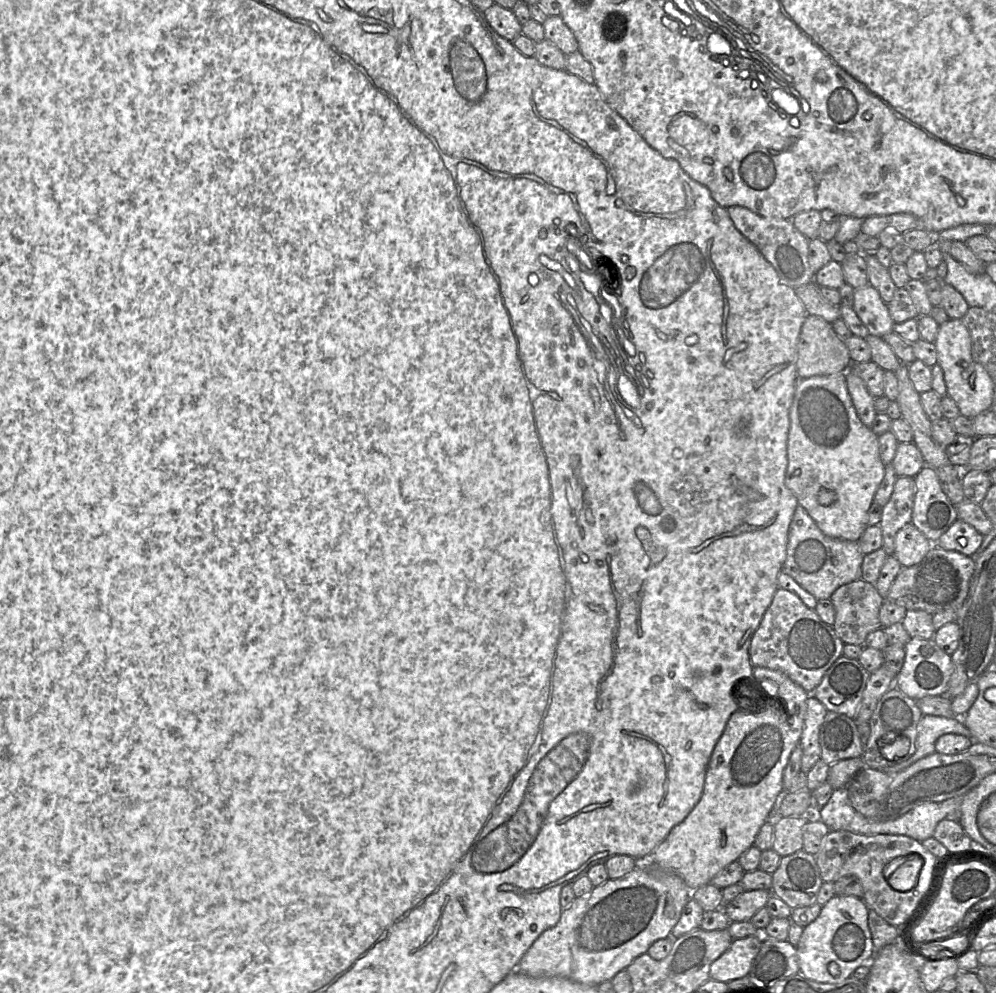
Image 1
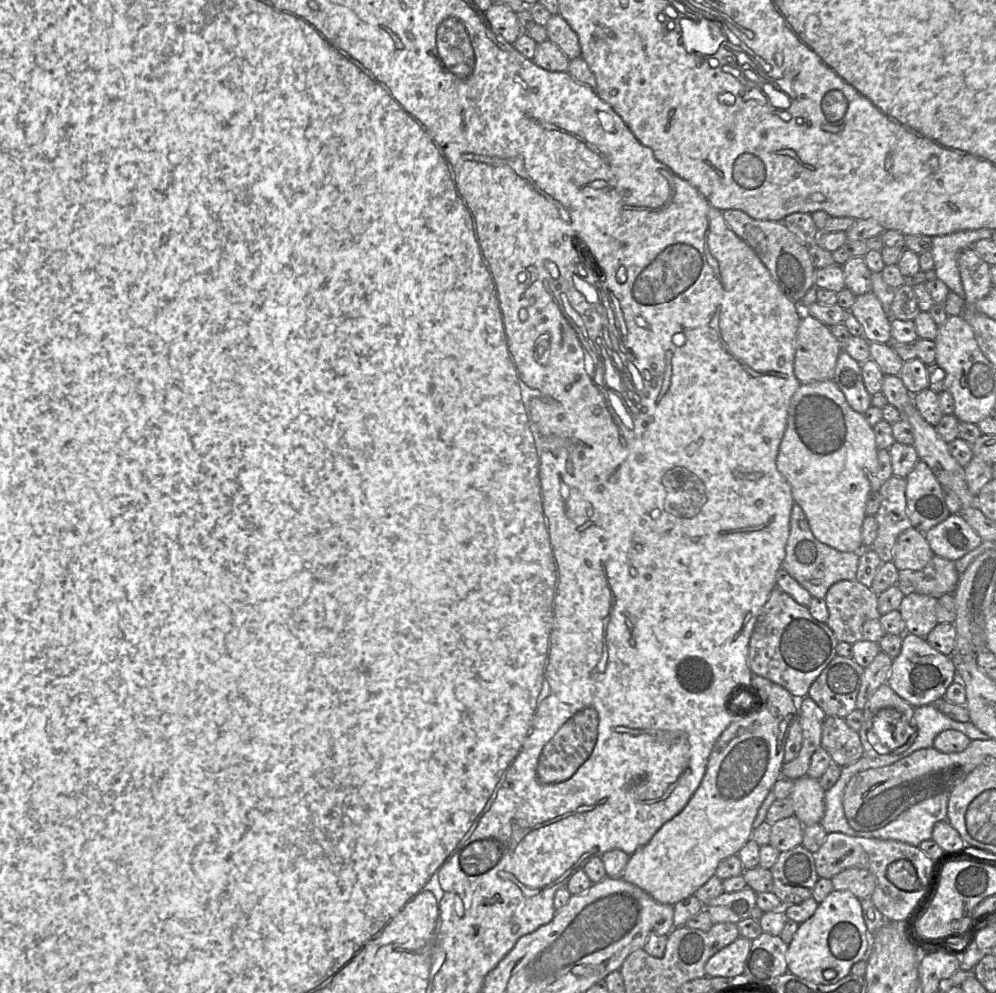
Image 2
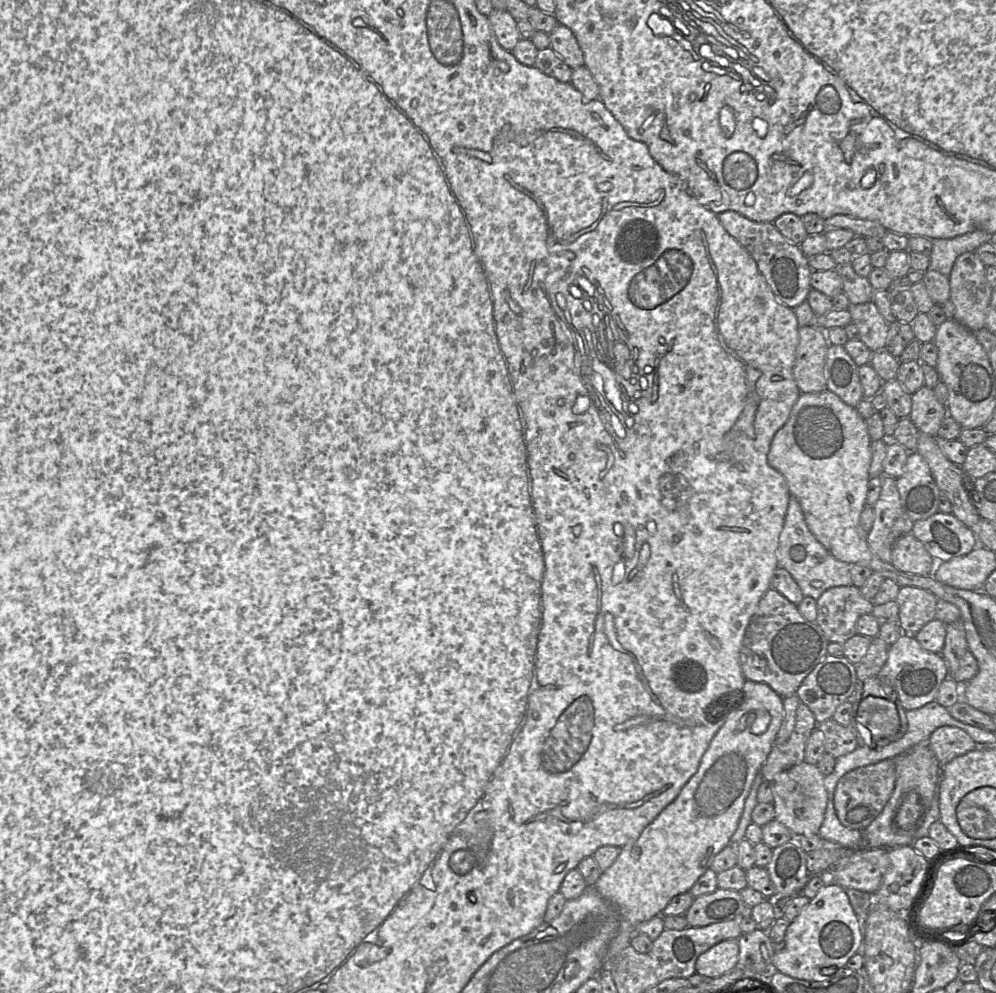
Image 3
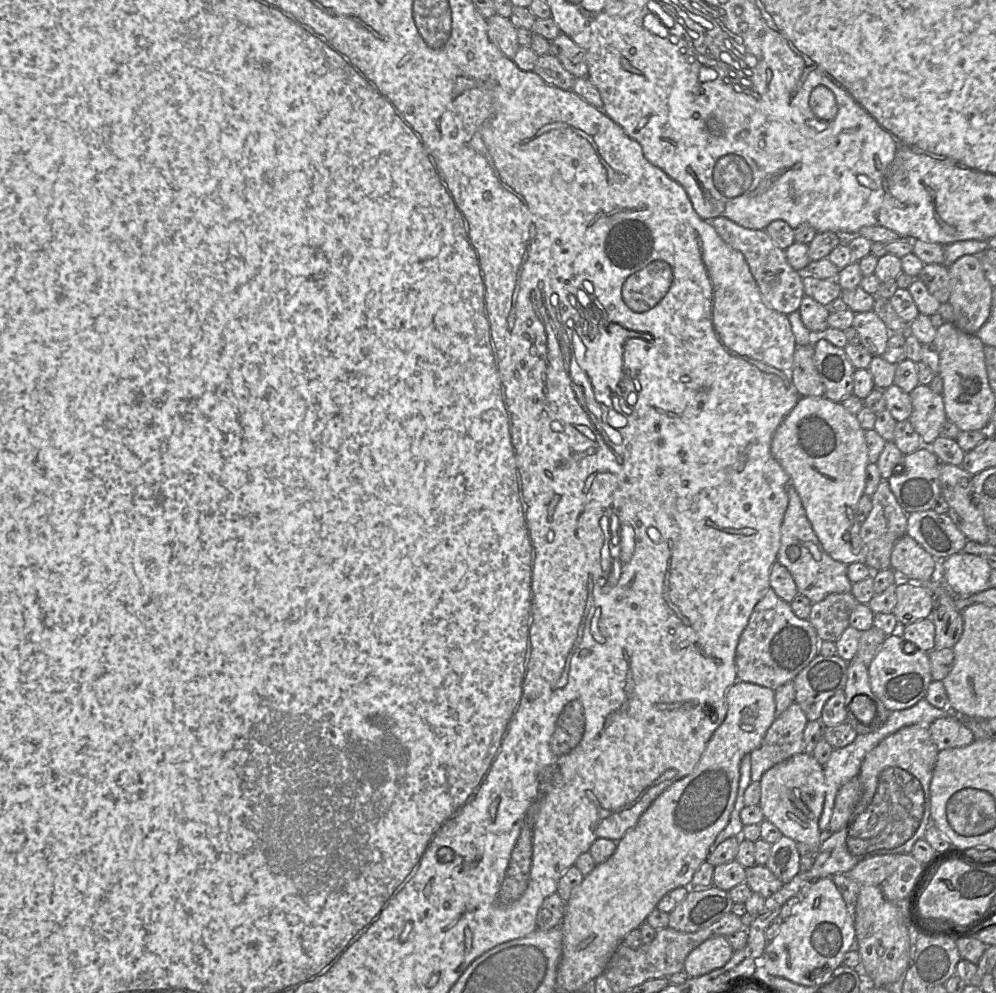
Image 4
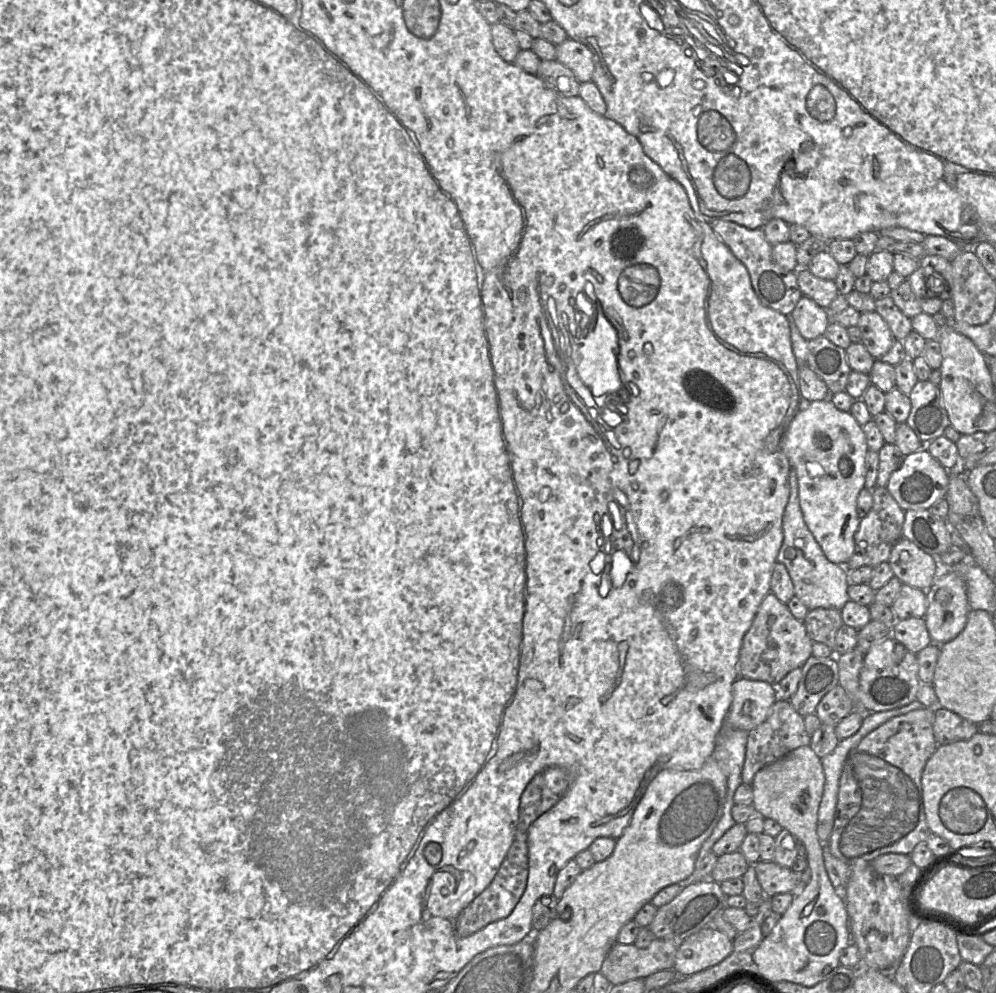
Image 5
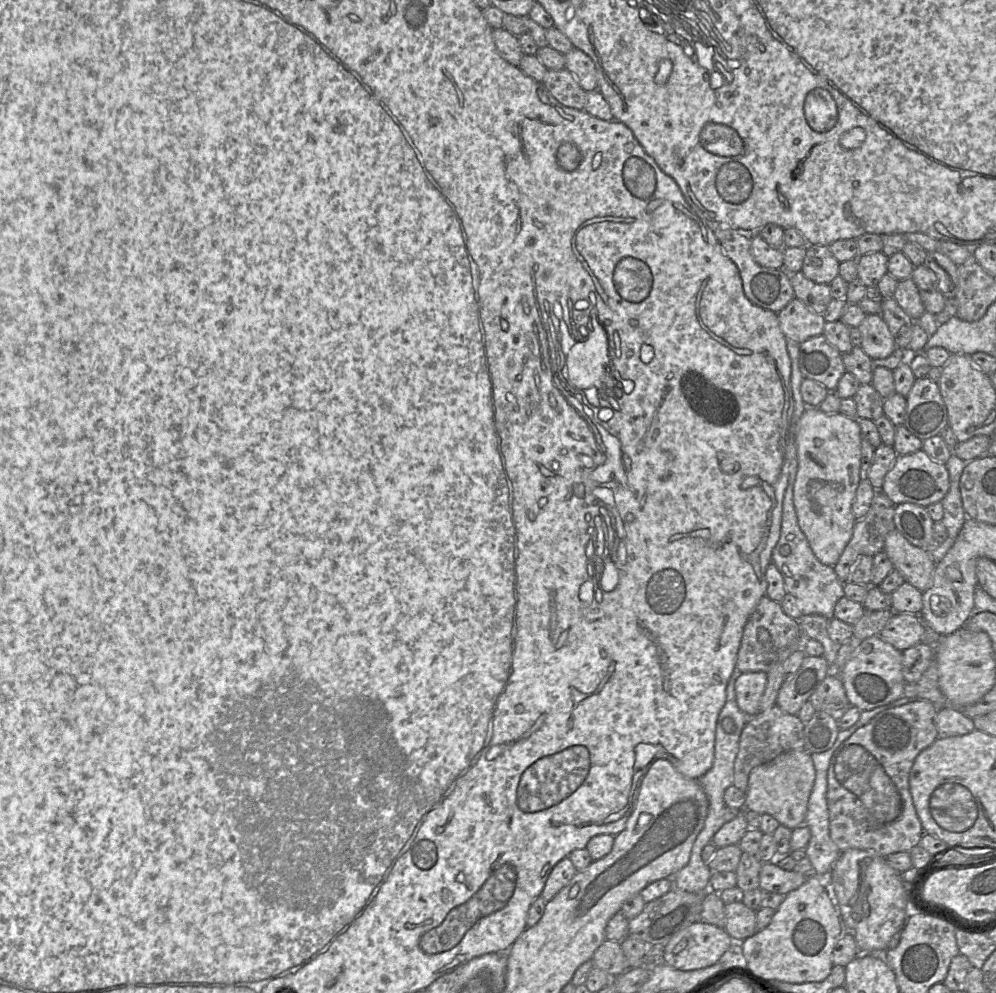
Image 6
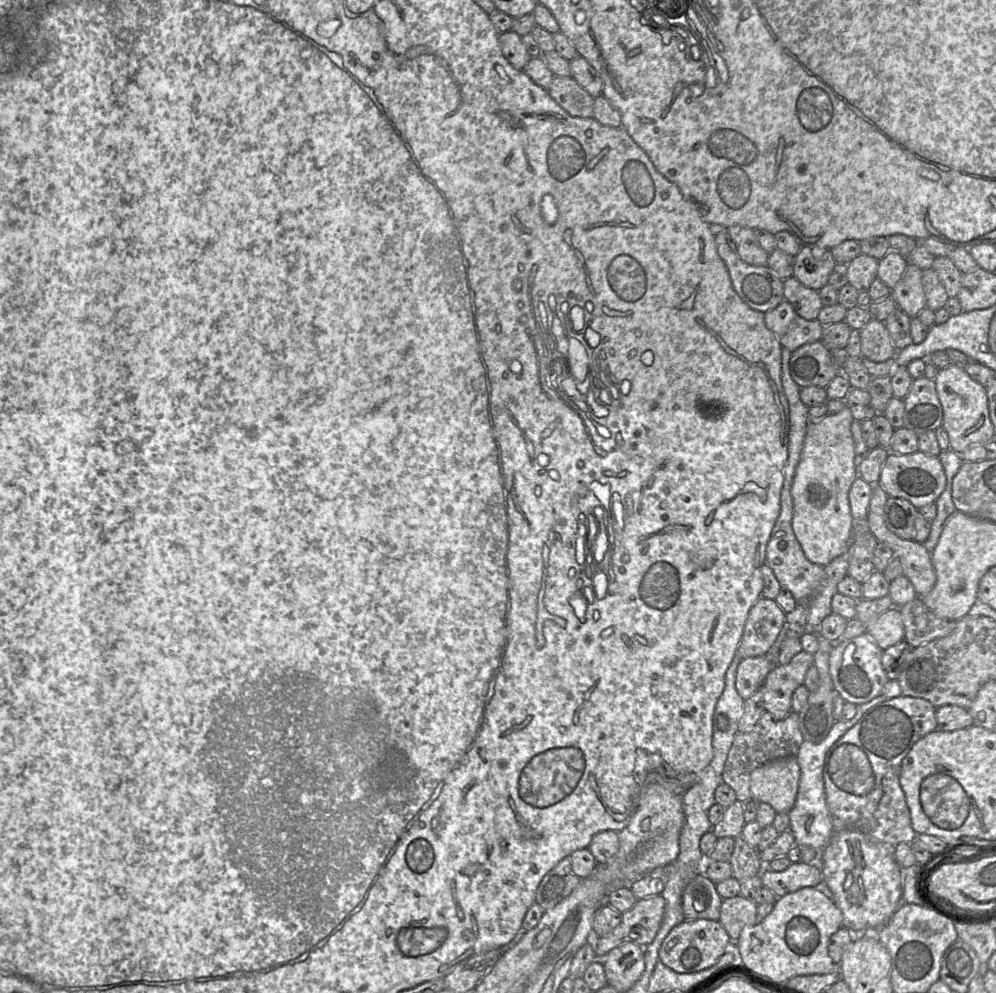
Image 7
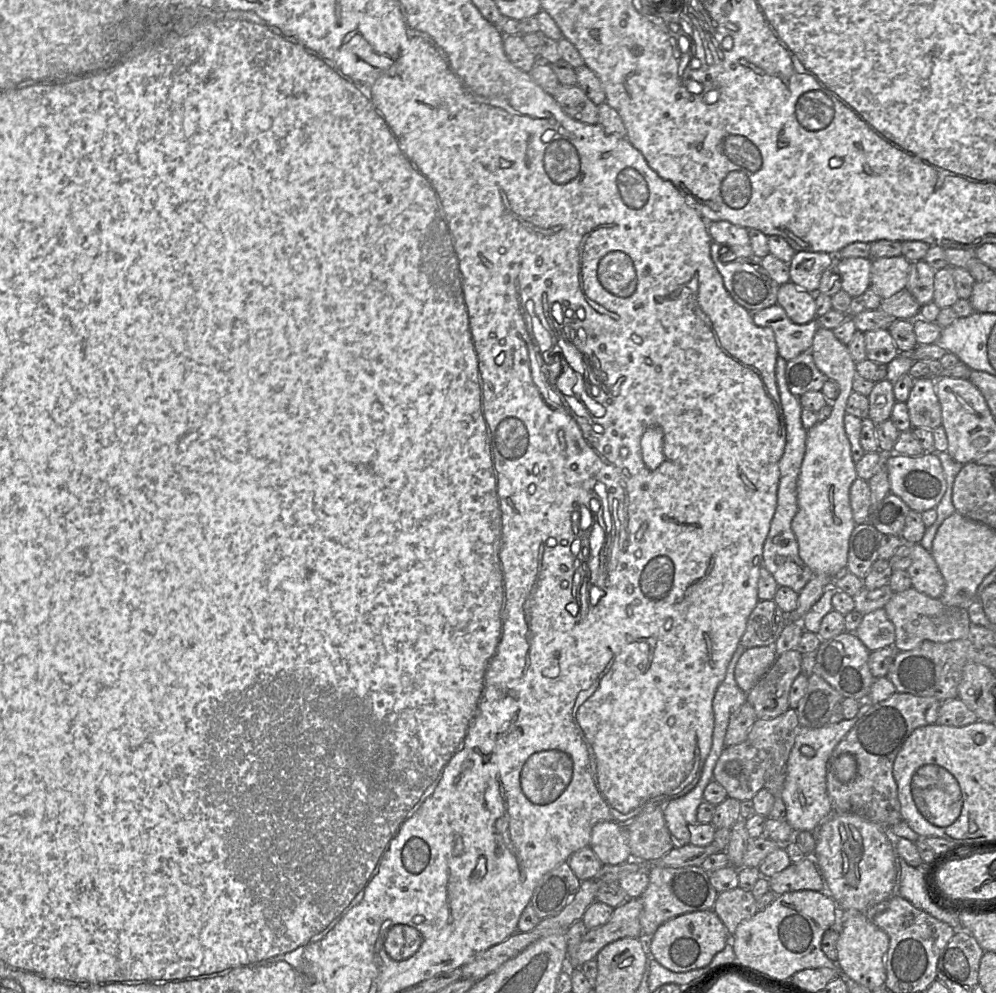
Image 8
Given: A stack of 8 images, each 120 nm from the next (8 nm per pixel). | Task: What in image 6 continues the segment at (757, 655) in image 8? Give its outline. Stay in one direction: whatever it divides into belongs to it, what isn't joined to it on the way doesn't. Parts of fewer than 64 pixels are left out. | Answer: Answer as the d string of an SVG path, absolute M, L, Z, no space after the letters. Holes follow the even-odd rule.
M743 672L735 682L738 707L749 716L759 712L760 701L767 683L767 673Z

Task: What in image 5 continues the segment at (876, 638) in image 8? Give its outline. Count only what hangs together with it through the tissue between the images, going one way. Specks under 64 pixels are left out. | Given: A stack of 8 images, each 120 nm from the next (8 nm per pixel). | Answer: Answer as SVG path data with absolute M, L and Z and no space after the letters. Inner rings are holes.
M917 617L896 620L890 637L913 654L917 654L932 642L924 618Z

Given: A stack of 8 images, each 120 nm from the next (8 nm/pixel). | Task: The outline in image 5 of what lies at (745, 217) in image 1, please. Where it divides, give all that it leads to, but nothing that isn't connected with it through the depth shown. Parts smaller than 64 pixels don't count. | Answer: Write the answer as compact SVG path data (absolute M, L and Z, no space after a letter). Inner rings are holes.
M714 220L709 225L748 270L753 290L761 304L790 316L803 296L797 283L797 272L788 271L774 261L773 245L767 241L762 228L749 229L726 220Z

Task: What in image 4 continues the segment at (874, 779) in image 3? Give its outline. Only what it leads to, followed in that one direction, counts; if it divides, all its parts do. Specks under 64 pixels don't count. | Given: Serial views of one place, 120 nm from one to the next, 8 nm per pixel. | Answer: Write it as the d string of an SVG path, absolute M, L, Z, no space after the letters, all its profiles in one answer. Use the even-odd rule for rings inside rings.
M857 775L844 783L838 790L832 817L828 829L823 832L823 839L828 838L847 823L861 797L862 785Z

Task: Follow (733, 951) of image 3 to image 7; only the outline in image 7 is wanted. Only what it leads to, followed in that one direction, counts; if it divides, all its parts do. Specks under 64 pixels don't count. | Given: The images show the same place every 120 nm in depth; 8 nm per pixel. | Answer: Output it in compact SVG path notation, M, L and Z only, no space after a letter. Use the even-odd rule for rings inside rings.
M684 920L676 925L664 939L659 949L659 960L678 973L693 973L705 970L726 953L725 948L730 937L717 920Z

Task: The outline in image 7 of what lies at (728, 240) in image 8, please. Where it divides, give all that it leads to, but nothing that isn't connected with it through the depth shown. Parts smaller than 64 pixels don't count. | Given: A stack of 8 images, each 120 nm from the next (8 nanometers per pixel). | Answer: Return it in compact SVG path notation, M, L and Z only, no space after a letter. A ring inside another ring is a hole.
M739 225L724 228L727 230L739 257L754 266L766 266L769 253L758 243L754 229Z

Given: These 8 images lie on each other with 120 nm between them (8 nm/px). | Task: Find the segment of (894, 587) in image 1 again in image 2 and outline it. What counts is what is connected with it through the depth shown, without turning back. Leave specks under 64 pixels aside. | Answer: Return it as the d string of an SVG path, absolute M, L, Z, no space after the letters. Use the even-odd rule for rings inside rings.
M934 555L922 570L899 571L900 580L897 585L906 592L916 592L935 598L953 594L960 578L954 562Z

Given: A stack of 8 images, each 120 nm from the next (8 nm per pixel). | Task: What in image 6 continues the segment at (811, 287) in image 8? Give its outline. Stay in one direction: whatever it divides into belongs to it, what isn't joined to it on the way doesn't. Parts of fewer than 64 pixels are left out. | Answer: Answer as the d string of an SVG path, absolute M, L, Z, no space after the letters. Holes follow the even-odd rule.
M807 245L801 272L819 284L830 284L839 275L840 262L826 245Z

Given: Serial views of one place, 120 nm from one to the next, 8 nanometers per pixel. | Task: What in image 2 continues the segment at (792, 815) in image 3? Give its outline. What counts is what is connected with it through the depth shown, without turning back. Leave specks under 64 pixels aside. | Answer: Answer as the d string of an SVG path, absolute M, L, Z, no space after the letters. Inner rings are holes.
M808 775L795 779L789 796L793 801L793 815L801 821L803 826L820 823L824 814L825 791L819 779Z

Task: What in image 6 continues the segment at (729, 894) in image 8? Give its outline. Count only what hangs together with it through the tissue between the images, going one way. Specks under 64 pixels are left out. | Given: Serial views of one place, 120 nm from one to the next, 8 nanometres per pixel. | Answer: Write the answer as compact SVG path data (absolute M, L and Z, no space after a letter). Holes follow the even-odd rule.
M742 902L726 904L725 931L733 941L744 941L757 933L756 911L745 906Z

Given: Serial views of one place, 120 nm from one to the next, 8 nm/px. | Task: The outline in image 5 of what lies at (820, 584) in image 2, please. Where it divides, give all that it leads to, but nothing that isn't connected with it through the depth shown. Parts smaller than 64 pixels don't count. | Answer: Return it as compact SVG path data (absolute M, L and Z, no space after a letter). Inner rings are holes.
M794 468L789 471L789 499L783 515L783 542L777 561L785 565L794 585L794 596L809 609L834 608L841 610L850 600L850 580L845 566L827 559L820 545L806 525L799 503L798 480Z

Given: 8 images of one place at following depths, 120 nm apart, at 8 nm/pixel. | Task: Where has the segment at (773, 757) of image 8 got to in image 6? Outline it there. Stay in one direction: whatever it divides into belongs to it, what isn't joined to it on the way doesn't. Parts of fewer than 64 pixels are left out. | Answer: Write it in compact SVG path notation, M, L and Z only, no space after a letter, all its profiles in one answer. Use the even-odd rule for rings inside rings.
M777 704L765 711L751 716L744 726L740 740L739 750L734 762L733 785L746 792L751 770L767 763L778 755L796 749L804 749L804 723L797 715L783 711Z

